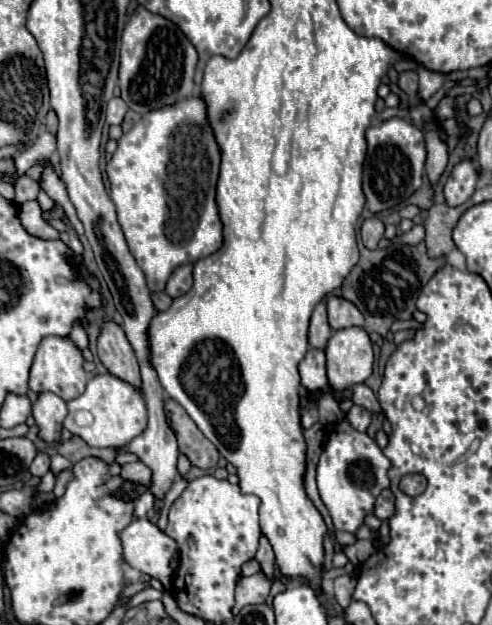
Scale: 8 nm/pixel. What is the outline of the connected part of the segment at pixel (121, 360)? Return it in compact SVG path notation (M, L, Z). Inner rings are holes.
M105 321L97 339L97 355L111 375L125 379L133 387L141 387L139 363L125 337L125 331L115 321Z

